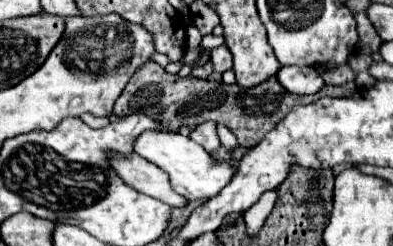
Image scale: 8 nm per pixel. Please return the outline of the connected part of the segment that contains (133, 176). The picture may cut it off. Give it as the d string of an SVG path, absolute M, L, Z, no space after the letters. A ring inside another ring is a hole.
M113 153L111 165L115 167L117 175L121 175L121 179L139 193L145 193L179 209L189 205L189 201L183 195L177 195L173 191L169 183L169 175L165 175L165 171L161 171L157 165L149 163L147 159L139 157L137 153L131 153L127 157Z

